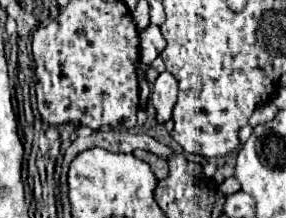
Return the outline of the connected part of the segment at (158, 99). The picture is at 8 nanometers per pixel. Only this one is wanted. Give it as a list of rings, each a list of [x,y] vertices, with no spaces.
[[[159,74],[157,82],[153,84],[151,96],[149,96],[151,106],[155,108],[155,120],[159,124],[165,124],[173,116],[173,108],[177,104],[177,82],[171,74]]]

